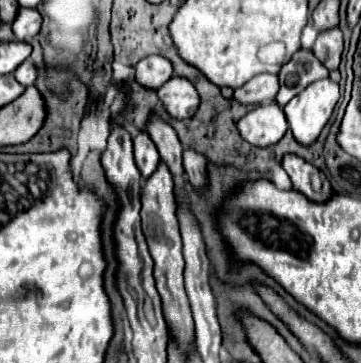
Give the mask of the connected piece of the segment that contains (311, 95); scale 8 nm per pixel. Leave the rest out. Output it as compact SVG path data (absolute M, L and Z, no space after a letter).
M324 77L314 81L314 85L308 85L298 93L298 97L284 105L284 113L296 141L310 145L320 135L338 103L338 97L338 83Z

